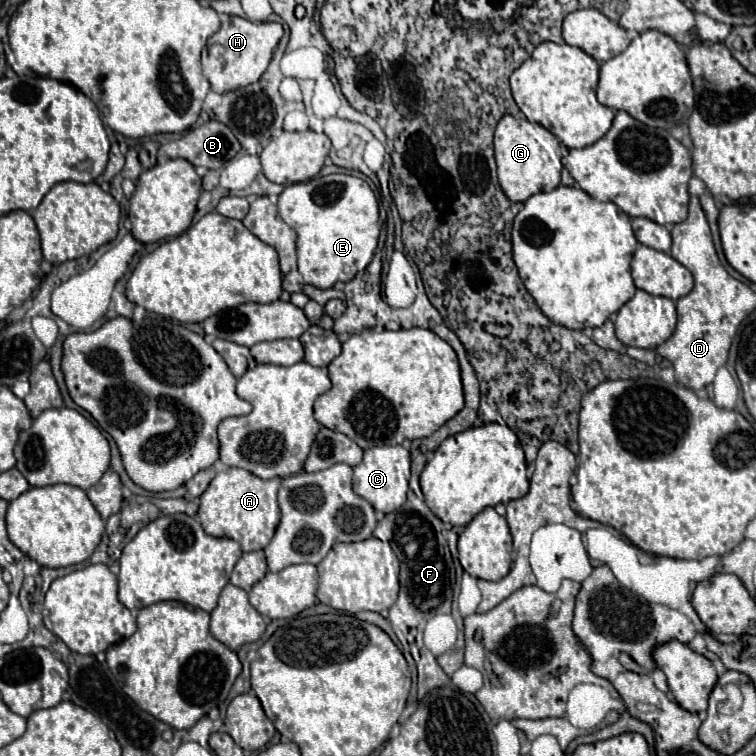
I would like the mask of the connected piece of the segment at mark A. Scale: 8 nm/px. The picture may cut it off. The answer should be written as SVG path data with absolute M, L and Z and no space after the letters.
M228 468L214 476L208 490L200 496L200 524L202 528L216 538L232 538L240 542L242 552L264 550L274 536L274 530L280 522L280 508L276 494L280 488L280 478L262 480L252 476L242 468Z

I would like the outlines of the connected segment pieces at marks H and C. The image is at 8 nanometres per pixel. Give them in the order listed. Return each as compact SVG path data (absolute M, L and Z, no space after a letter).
M230 16L226 22L222 22L220 30L208 38L202 50L202 72L208 78L212 90L224 94L260 80L282 34L284 30L278 22L250 22L240 16Z
M376 446L364 450L362 462L354 468L352 488L358 496L366 498L378 512L394 512L406 501L410 478L410 452L402 446Z

